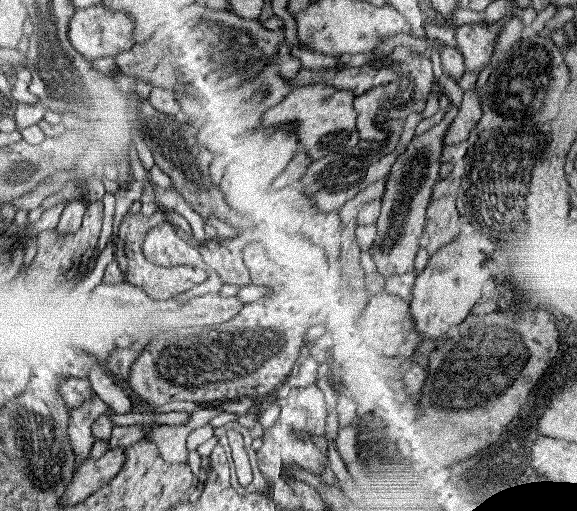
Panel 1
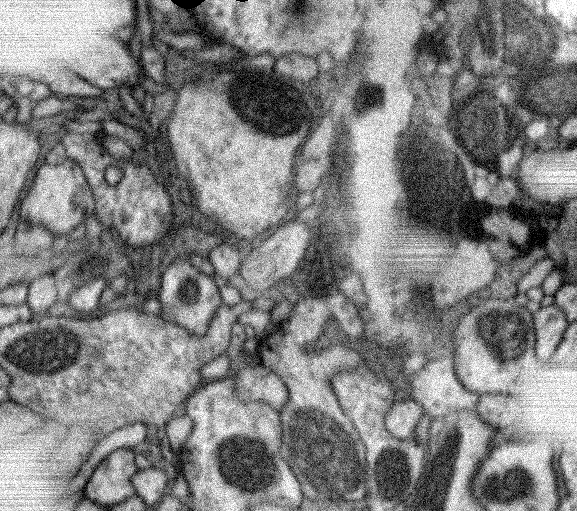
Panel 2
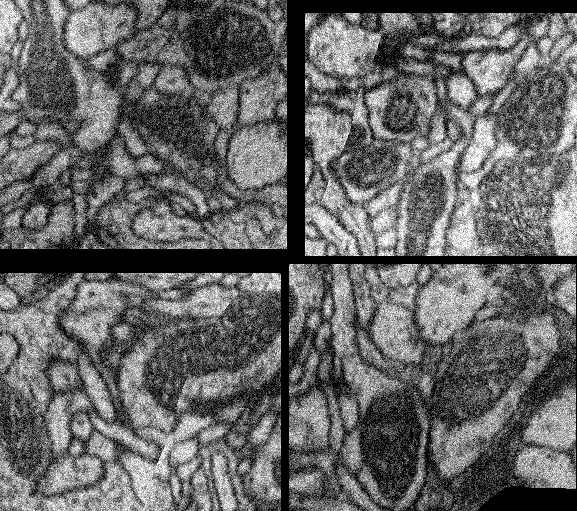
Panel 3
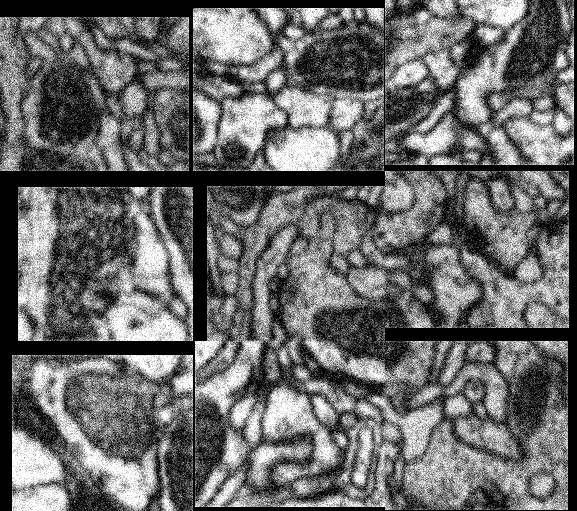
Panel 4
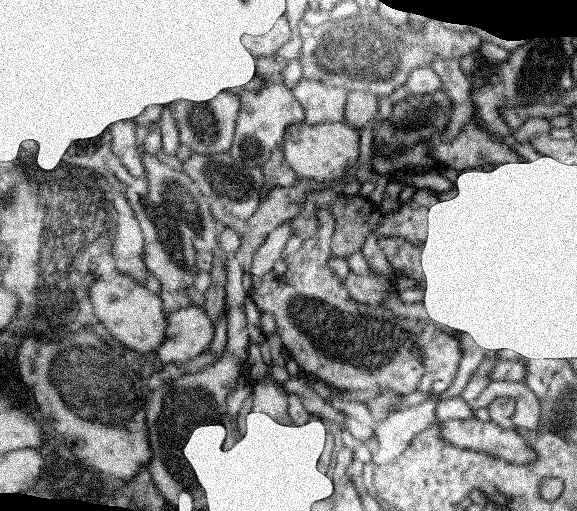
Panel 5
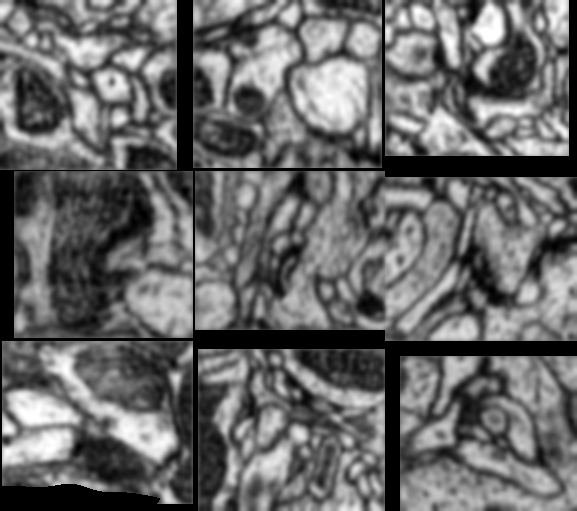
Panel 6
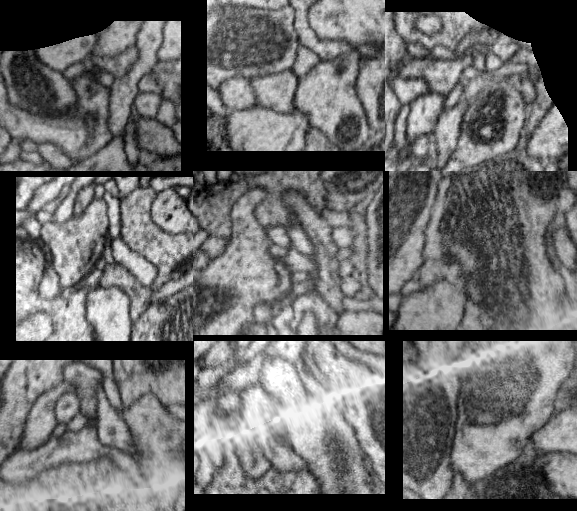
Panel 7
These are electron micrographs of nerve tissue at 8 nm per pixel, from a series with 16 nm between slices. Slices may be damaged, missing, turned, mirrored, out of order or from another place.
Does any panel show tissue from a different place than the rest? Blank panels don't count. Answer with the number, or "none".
2

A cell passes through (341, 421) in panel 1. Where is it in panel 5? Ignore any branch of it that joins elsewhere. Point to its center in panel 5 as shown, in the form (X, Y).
(233, 404)

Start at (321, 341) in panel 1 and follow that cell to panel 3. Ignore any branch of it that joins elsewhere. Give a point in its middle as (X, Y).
(323, 336)

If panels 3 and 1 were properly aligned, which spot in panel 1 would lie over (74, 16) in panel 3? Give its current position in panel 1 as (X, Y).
(77, 15)

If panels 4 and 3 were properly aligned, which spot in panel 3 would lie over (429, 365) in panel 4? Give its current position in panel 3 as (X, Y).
(125, 402)

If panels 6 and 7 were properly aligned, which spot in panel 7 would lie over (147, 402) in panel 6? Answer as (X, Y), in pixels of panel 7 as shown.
(479, 416)

